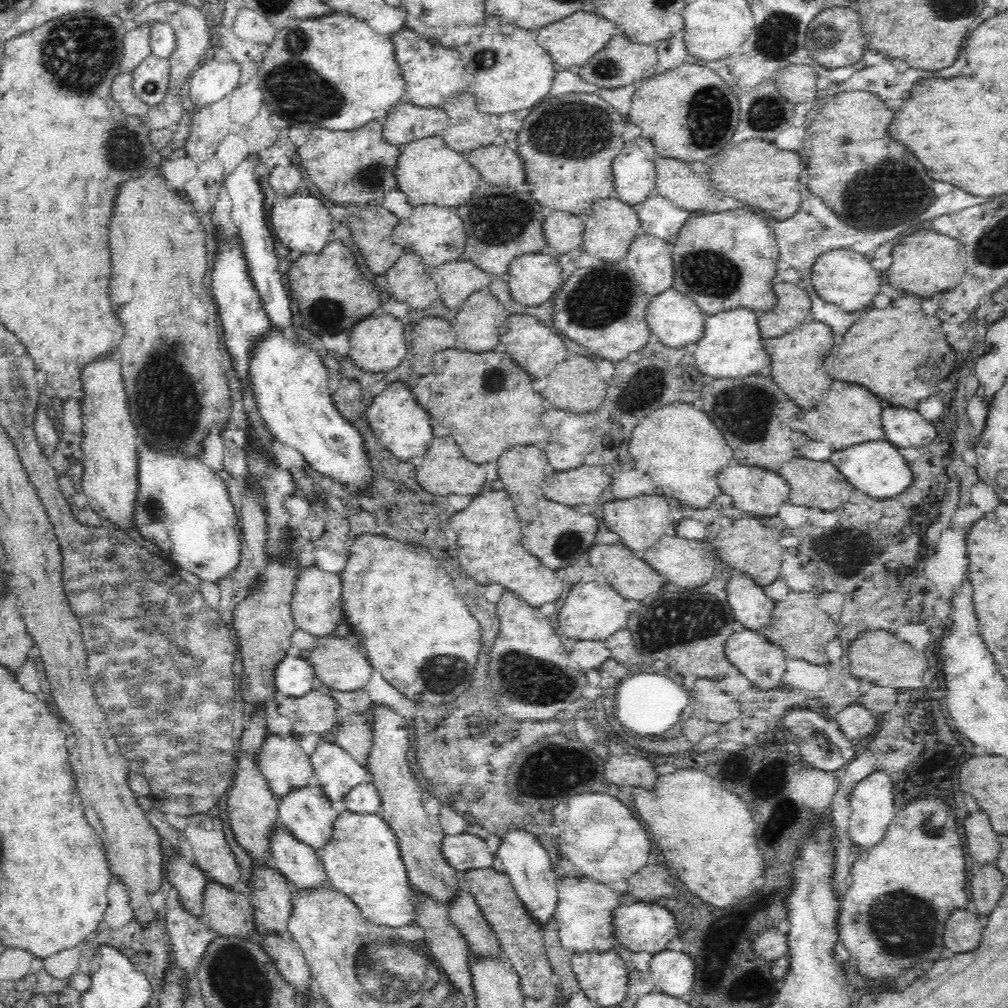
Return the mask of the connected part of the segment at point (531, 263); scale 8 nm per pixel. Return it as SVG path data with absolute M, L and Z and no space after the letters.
M546 252L528 253L510 262L505 276L512 298L519 304L538 308L560 290L562 265L557 256Z

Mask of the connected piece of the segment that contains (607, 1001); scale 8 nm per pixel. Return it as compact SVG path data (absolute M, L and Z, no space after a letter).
M582 951L570 955L580 988L602 1007L620 1004L628 992L629 970L612 951Z

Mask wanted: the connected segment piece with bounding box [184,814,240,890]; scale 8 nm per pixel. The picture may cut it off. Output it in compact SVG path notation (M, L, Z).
M195 814L188 817L188 823L184 836L193 848L194 863L208 881L233 890L240 880L240 870L219 819L214 821L206 814Z

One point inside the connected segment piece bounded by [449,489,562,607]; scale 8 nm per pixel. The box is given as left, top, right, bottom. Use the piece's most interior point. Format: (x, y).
(488, 531)

